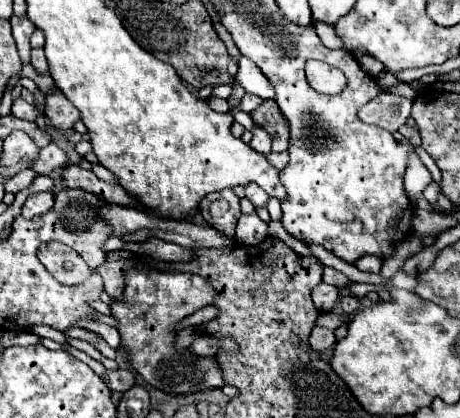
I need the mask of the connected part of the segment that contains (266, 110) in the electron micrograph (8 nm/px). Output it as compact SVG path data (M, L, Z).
M265 99L253 113L253 123L261 129L265 129L273 137L273 151L285 151L283 141L287 143L287 121L283 121L283 115L279 113L279 107L275 107L273 99Z

